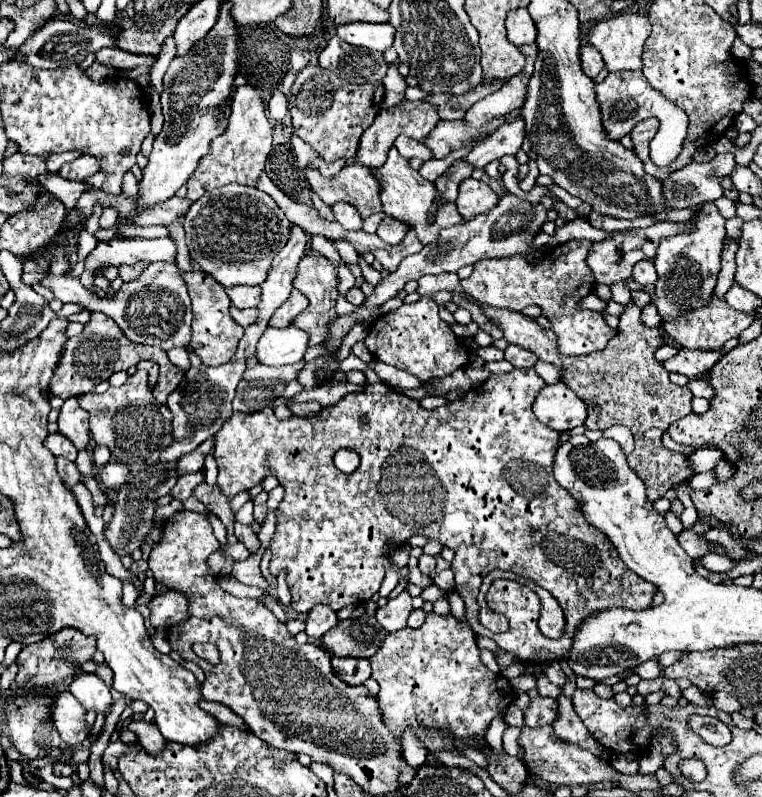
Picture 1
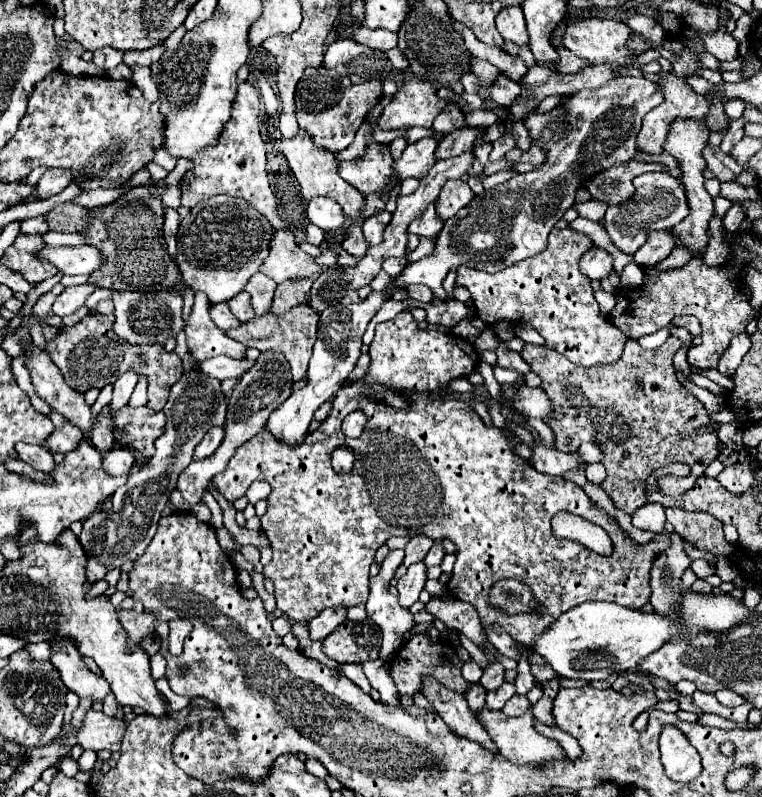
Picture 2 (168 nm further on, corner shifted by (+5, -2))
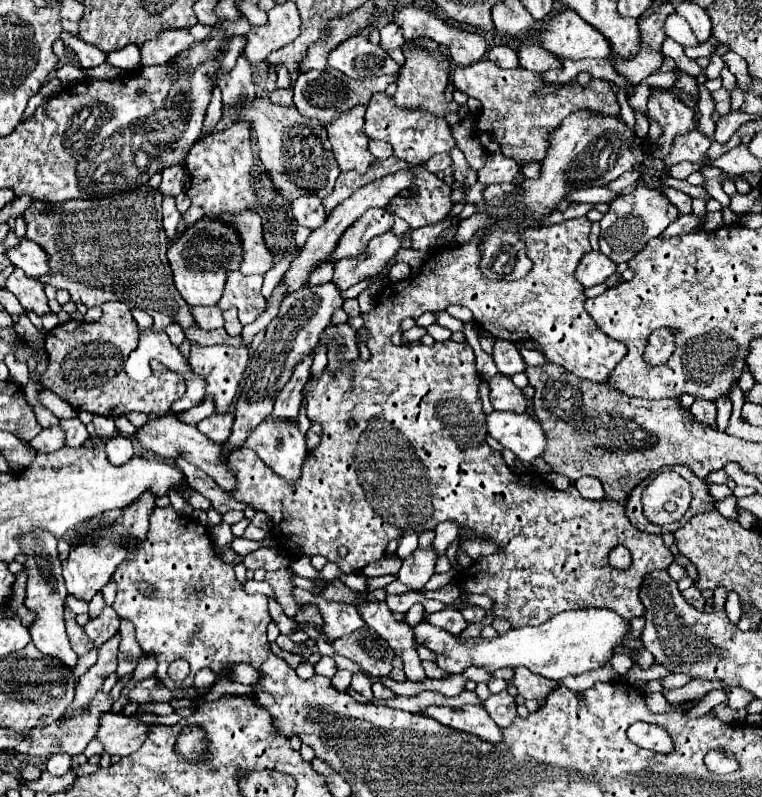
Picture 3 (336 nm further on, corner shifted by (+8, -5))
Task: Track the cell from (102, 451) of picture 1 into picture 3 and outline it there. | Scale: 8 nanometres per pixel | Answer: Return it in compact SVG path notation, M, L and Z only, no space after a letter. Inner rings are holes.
M93 416L93 424L95 424L95 434L97 438L111 438L117 434L117 428L115 428L115 420L109 420L105 416Z

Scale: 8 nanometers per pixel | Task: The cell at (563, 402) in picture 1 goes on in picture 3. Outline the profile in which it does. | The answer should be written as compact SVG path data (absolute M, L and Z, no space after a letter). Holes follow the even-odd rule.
M495 374L493 378L487 380L487 384L491 390L489 398L491 398L491 404L495 410L511 410L517 414L525 412L527 400L525 400L523 392L511 382L511 378Z

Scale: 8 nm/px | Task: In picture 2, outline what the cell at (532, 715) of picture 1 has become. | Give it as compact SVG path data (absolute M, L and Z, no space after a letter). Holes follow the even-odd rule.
M514 695L514 697L504 705L502 711L504 711L508 717L520 717L520 715L524 715L530 707L532 707L532 705L530 705L530 701L528 701L524 695Z

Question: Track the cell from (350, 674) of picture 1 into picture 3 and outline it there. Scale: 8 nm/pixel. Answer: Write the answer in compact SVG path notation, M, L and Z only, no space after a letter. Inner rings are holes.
M355 674L355 676L353 676L351 688L353 688L355 692L363 694L367 700L373 698L373 692L371 692L371 680L369 680L367 676L363 676L363 674Z

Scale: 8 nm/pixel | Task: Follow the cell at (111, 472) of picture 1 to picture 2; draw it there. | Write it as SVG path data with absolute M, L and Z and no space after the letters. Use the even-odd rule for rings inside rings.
M112 449L104 455L104 471L110 473L112 477L120 477L120 475L126 475L130 471L134 463L134 457L132 453L128 453L128 449Z

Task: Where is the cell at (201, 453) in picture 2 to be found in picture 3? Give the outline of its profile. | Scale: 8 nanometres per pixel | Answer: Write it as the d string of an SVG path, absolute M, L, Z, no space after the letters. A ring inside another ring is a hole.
M225 412L225 414L215 414L215 416L209 416L205 420L201 420L197 424L197 428L201 432L205 432L205 436L209 436L209 440L217 442L217 444L223 444L229 434L231 434L231 428L233 428L233 420L235 420L235 412Z

